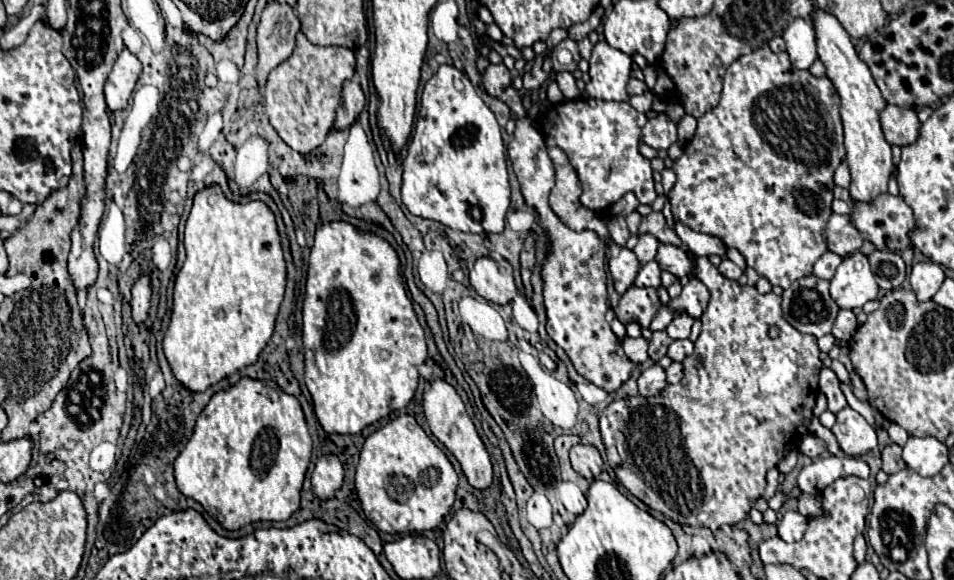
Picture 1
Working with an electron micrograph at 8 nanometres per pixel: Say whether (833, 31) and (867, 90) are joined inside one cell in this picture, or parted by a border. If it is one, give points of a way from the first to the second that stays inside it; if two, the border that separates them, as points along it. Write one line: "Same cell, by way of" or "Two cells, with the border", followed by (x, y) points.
Same cell, by way of (852, 59), (863, 87)

